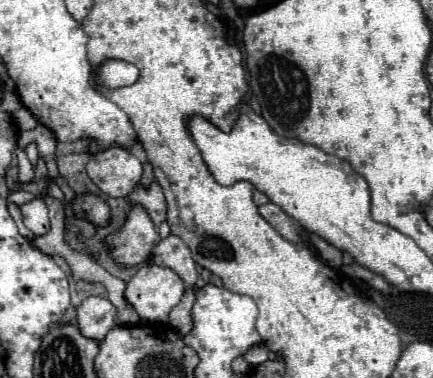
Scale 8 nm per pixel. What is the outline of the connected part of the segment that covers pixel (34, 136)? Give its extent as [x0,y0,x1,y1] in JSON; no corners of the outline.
[18,124,56,162]

